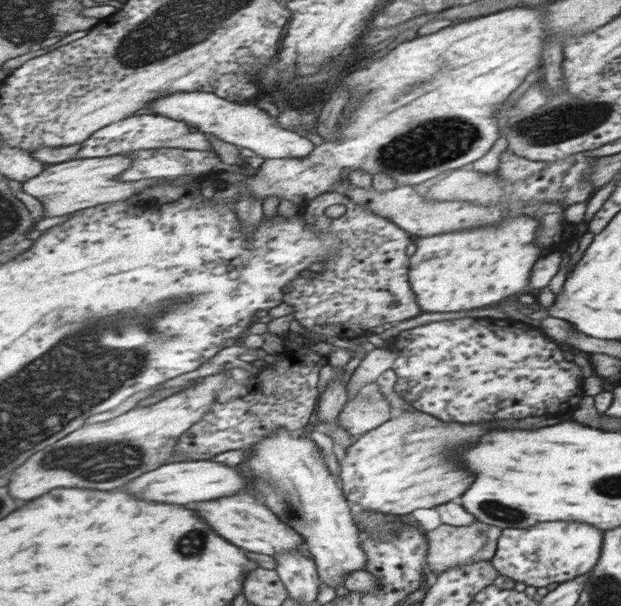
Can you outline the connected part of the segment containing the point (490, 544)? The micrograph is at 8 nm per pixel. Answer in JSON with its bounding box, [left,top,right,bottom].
[426,521,503,578]

